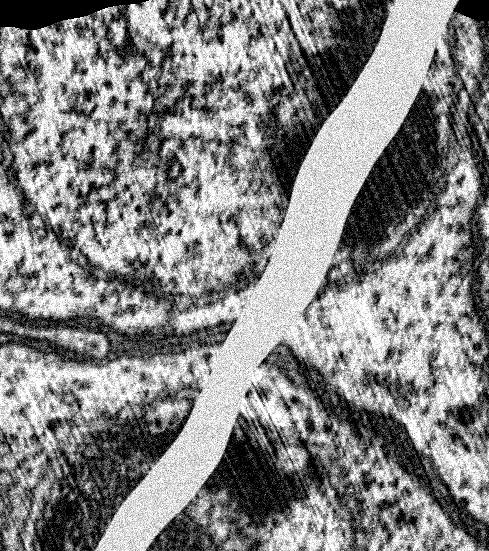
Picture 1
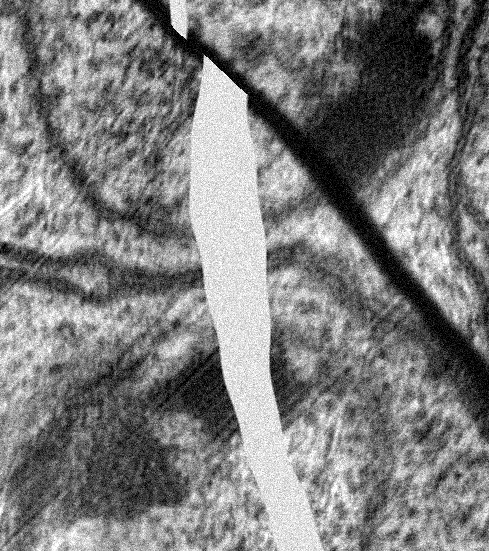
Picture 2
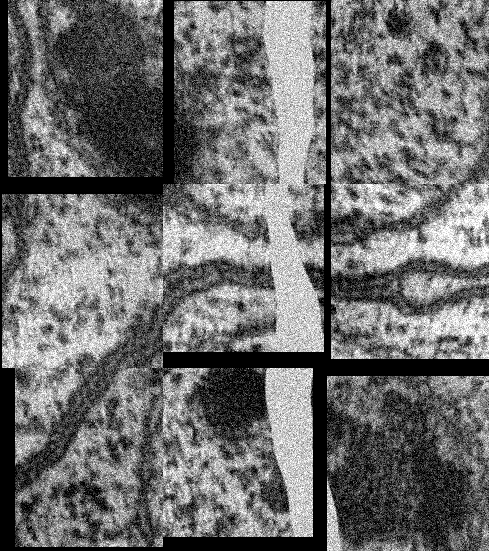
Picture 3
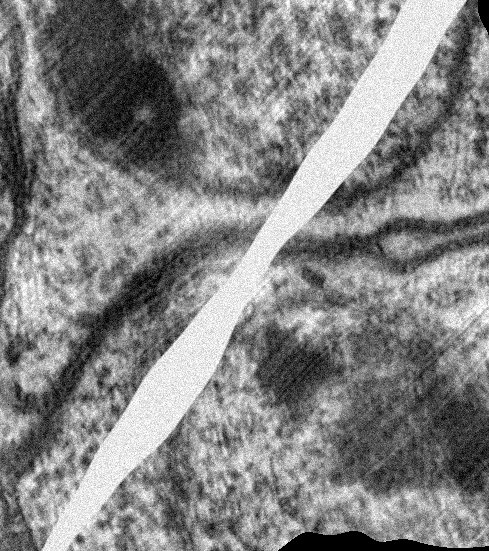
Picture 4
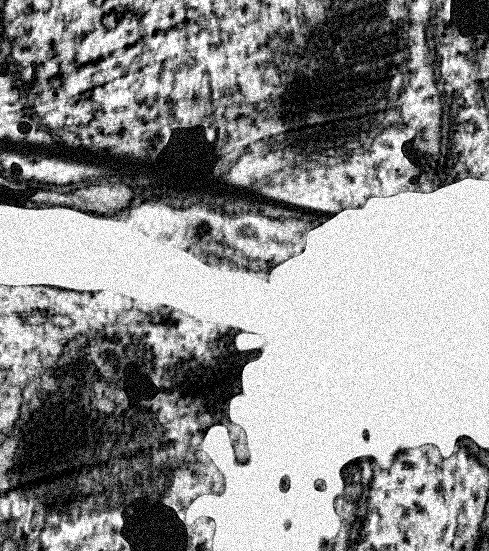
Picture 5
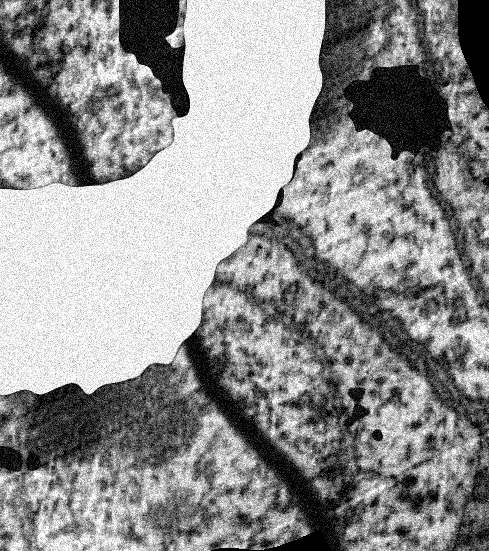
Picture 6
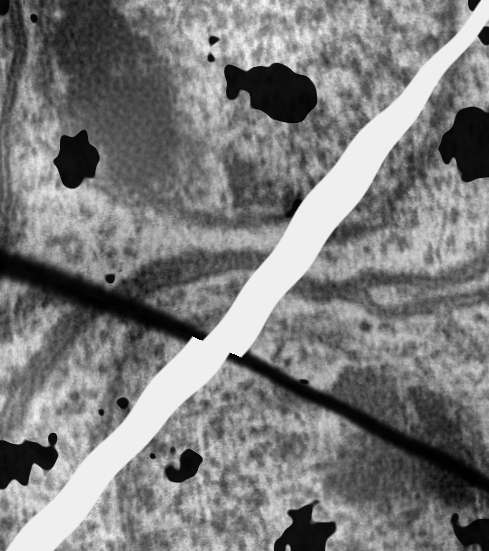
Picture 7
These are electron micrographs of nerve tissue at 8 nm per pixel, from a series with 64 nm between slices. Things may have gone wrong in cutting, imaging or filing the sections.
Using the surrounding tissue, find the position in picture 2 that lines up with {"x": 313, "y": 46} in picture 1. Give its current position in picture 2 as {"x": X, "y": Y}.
{"x": 368, "y": 13}

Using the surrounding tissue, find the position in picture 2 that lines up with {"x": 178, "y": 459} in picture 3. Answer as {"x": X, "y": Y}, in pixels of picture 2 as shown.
{"x": 315, "y": 451}

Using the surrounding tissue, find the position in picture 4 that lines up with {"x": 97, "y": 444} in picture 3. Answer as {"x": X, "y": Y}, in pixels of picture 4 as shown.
{"x": 90, "y": 418}

